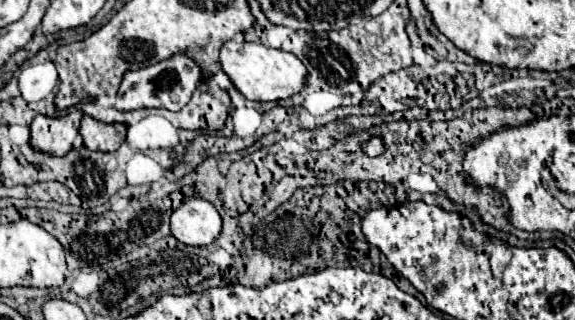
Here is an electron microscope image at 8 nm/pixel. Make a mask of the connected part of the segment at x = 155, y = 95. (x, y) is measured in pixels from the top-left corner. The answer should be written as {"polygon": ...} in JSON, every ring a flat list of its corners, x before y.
{"polygon":[[175,54,173,58,167,58,159,64,153,64,153,66,135,70,135,72,127,72,119,86,115,108,117,110,167,108,167,110,179,112,191,100,191,94,193,94,199,78,201,78,199,64,193,58,189,58,187,54]]}

